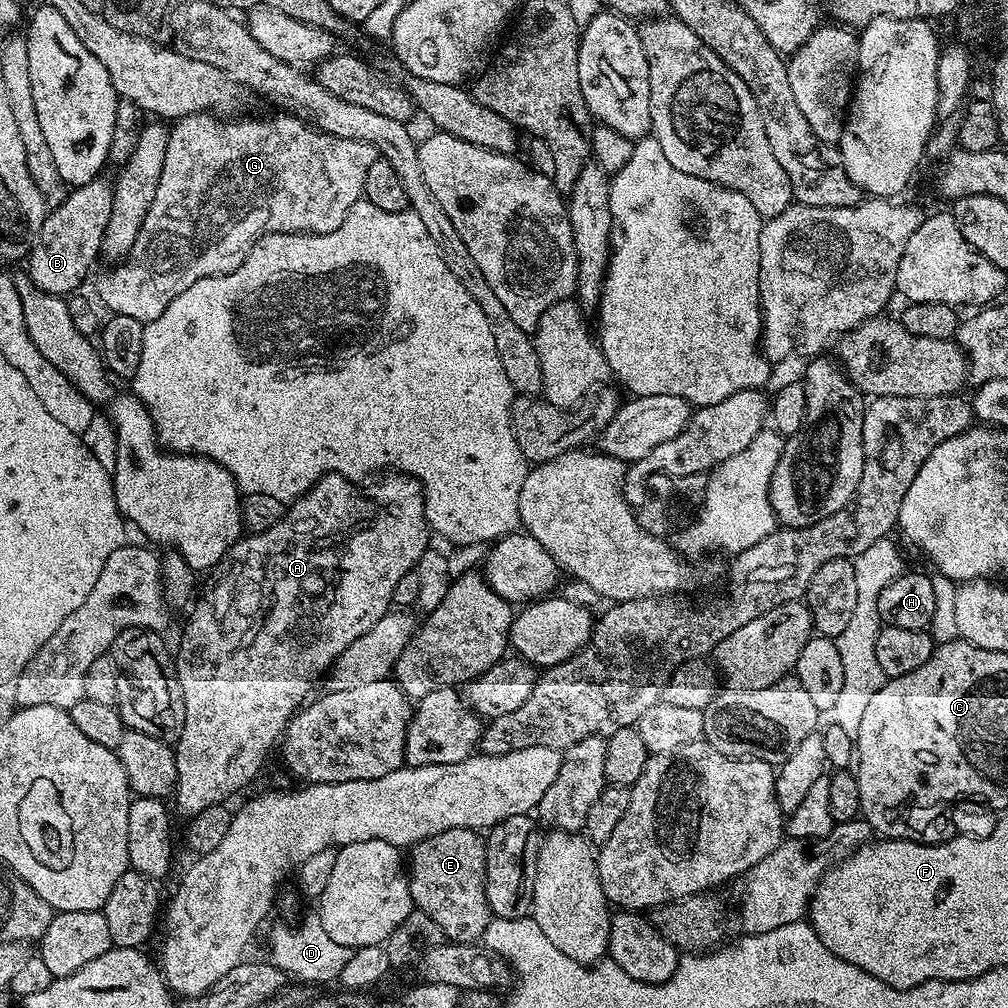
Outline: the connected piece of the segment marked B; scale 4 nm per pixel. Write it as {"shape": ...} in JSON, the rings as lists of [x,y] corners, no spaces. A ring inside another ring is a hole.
{"shape":[[[97,178],[80,188],[72,188],[65,200],[45,215],[42,230],[26,257],[26,275],[38,290],[67,297],[79,289],[76,287],[87,278],[92,263],[101,259],[100,247],[106,222],[110,222],[113,186],[111,179],[104,179]]]}

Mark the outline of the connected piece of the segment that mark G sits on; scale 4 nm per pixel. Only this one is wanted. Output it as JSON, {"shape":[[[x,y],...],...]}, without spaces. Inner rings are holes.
{"shape":[[[199,112],[194,116],[181,116],[179,120],[171,125],[168,134],[168,145],[166,154],[162,162],[162,178],[158,182],[158,194],[154,194],[154,202],[150,202],[150,208],[146,214],[146,222],[142,222],[142,230],[138,230],[138,238],[134,242],[132,249],[128,251],[123,262],[117,263],[116,268],[109,276],[104,276],[100,280],[100,300],[99,303],[109,309],[109,313],[117,316],[129,316],[138,318],[144,325],[151,320],[156,320],[170,306],[170,302],[186,286],[194,286],[202,278],[211,276],[225,276],[234,271],[250,254],[253,244],[264,236],[269,236],[275,232],[303,232],[317,236],[318,234],[330,234],[338,230],[338,226],[344,224],[346,214],[350,206],[354,206],[364,195],[364,183],[366,174],[370,171],[370,166],[378,158],[376,148],[366,142],[348,141],[346,138],[332,136],[330,133],[321,130],[303,128],[300,124],[295,124],[289,115],[281,115],[282,118],[274,120],[240,120],[237,124],[228,124],[227,119],[217,118],[215,115]]]}

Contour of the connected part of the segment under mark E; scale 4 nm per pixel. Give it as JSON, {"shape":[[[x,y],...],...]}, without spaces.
{"shape":[[[451,828],[450,830],[442,830],[442,834],[434,834],[425,840],[419,840],[416,844],[411,845],[410,853],[412,852],[412,860],[410,856],[410,863],[407,865],[406,871],[408,873],[408,889],[412,895],[413,905],[417,909],[425,912],[430,919],[436,924],[439,935],[445,941],[454,944],[476,944],[477,941],[483,937],[488,925],[492,923],[494,917],[492,911],[488,908],[486,902],[486,840],[483,835],[475,828]]]}

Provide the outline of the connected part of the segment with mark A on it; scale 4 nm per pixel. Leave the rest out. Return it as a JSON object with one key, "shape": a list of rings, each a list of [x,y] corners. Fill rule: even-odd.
{"shape":[[[330,472],[322,477],[310,491],[287,505],[284,517],[274,526],[270,526],[270,530],[254,532],[237,540],[235,546],[228,551],[222,567],[215,573],[216,581],[201,594],[200,601],[198,596],[191,605],[192,613],[184,624],[184,633],[180,636],[180,645],[176,648],[176,661],[174,660],[178,686],[182,686],[184,703],[184,728],[180,732],[180,739],[174,745],[178,766],[174,801],[176,800],[176,808],[184,818],[197,816],[202,810],[206,810],[206,806],[228,802],[235,792],[242,791],[259,774],[268,751],[275,744],[277,747],[293,716],[309,699],[308,691],[311,690],[312,683],[320,675],[321,679],[331,669],[332,663],[340,657],[342,650],[346,650],[346,646],[350,646],[350,642],[362,638],[362,634],[366,634],[370,626],[374,626],[374,622],[388,615],[393,607],[392,595],[395,594],[396,587],[403,582],[404,575],[411,568],[413,571],[419,565],[422,554],[429,551],[430,529],[424,513],[426,492],[419,479],[403,474],[384,474],[377,480],[380,481],[370,485],[369,488],[360,488],[364,486],[357,486],[337,472]]]}

